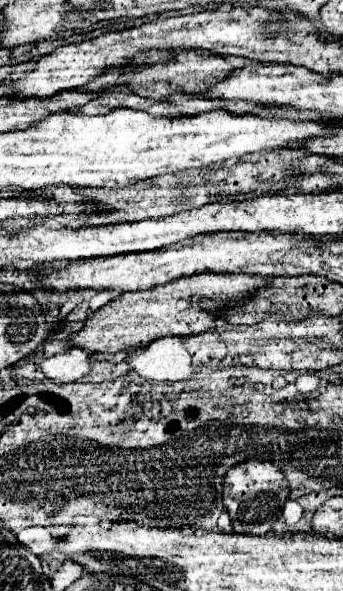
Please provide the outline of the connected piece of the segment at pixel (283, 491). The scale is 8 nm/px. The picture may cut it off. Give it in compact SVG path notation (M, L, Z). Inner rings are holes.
M247 459L235 465L223 477L223 505L233 519L235 533L241 535L265 535L273 529L273 523L281 517L283 503L289 497L289 483L281 469L265 459Z

